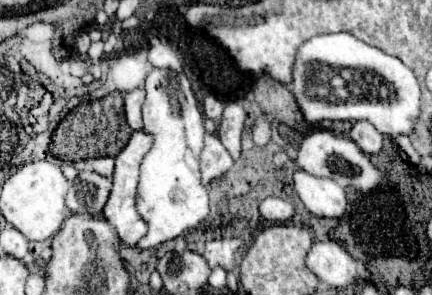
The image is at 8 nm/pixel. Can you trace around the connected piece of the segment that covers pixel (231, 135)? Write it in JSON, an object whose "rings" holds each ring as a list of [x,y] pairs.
{"rings":[[[230,102],[224,108],[222,122],[218,128],[218,138],[234,160],[240,158],[240,136],[242,136],[244,120],[246,120],[246,112],[242,108],[242,102]]]}

